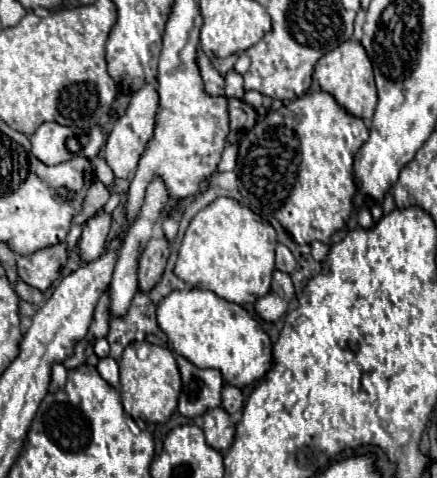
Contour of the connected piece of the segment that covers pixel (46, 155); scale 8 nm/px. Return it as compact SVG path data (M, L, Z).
M44 122L32 134L32 154L48 166L72 160L74 156L78 156L78 154L70 152L66 146L68 138L72 138L72 136L76 138L76 128L62 126L58 122Z

